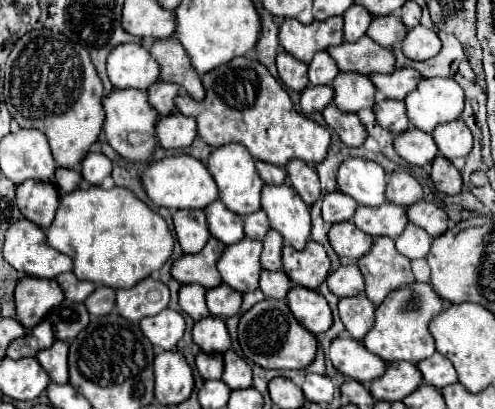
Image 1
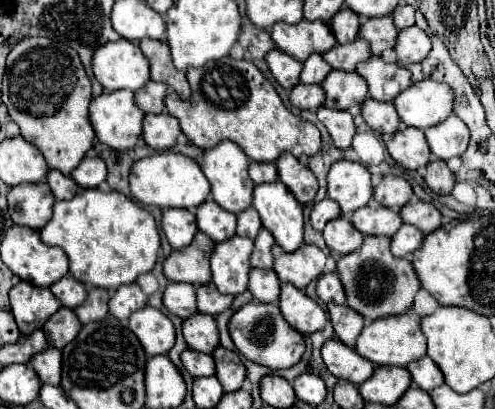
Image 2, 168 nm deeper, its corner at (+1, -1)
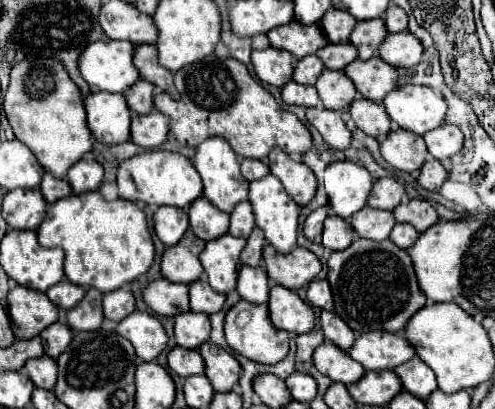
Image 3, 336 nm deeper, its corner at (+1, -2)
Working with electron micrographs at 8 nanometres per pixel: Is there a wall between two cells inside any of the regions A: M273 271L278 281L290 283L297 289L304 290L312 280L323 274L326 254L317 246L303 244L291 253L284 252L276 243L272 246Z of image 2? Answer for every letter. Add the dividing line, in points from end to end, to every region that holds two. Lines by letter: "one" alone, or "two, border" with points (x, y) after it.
A: one

